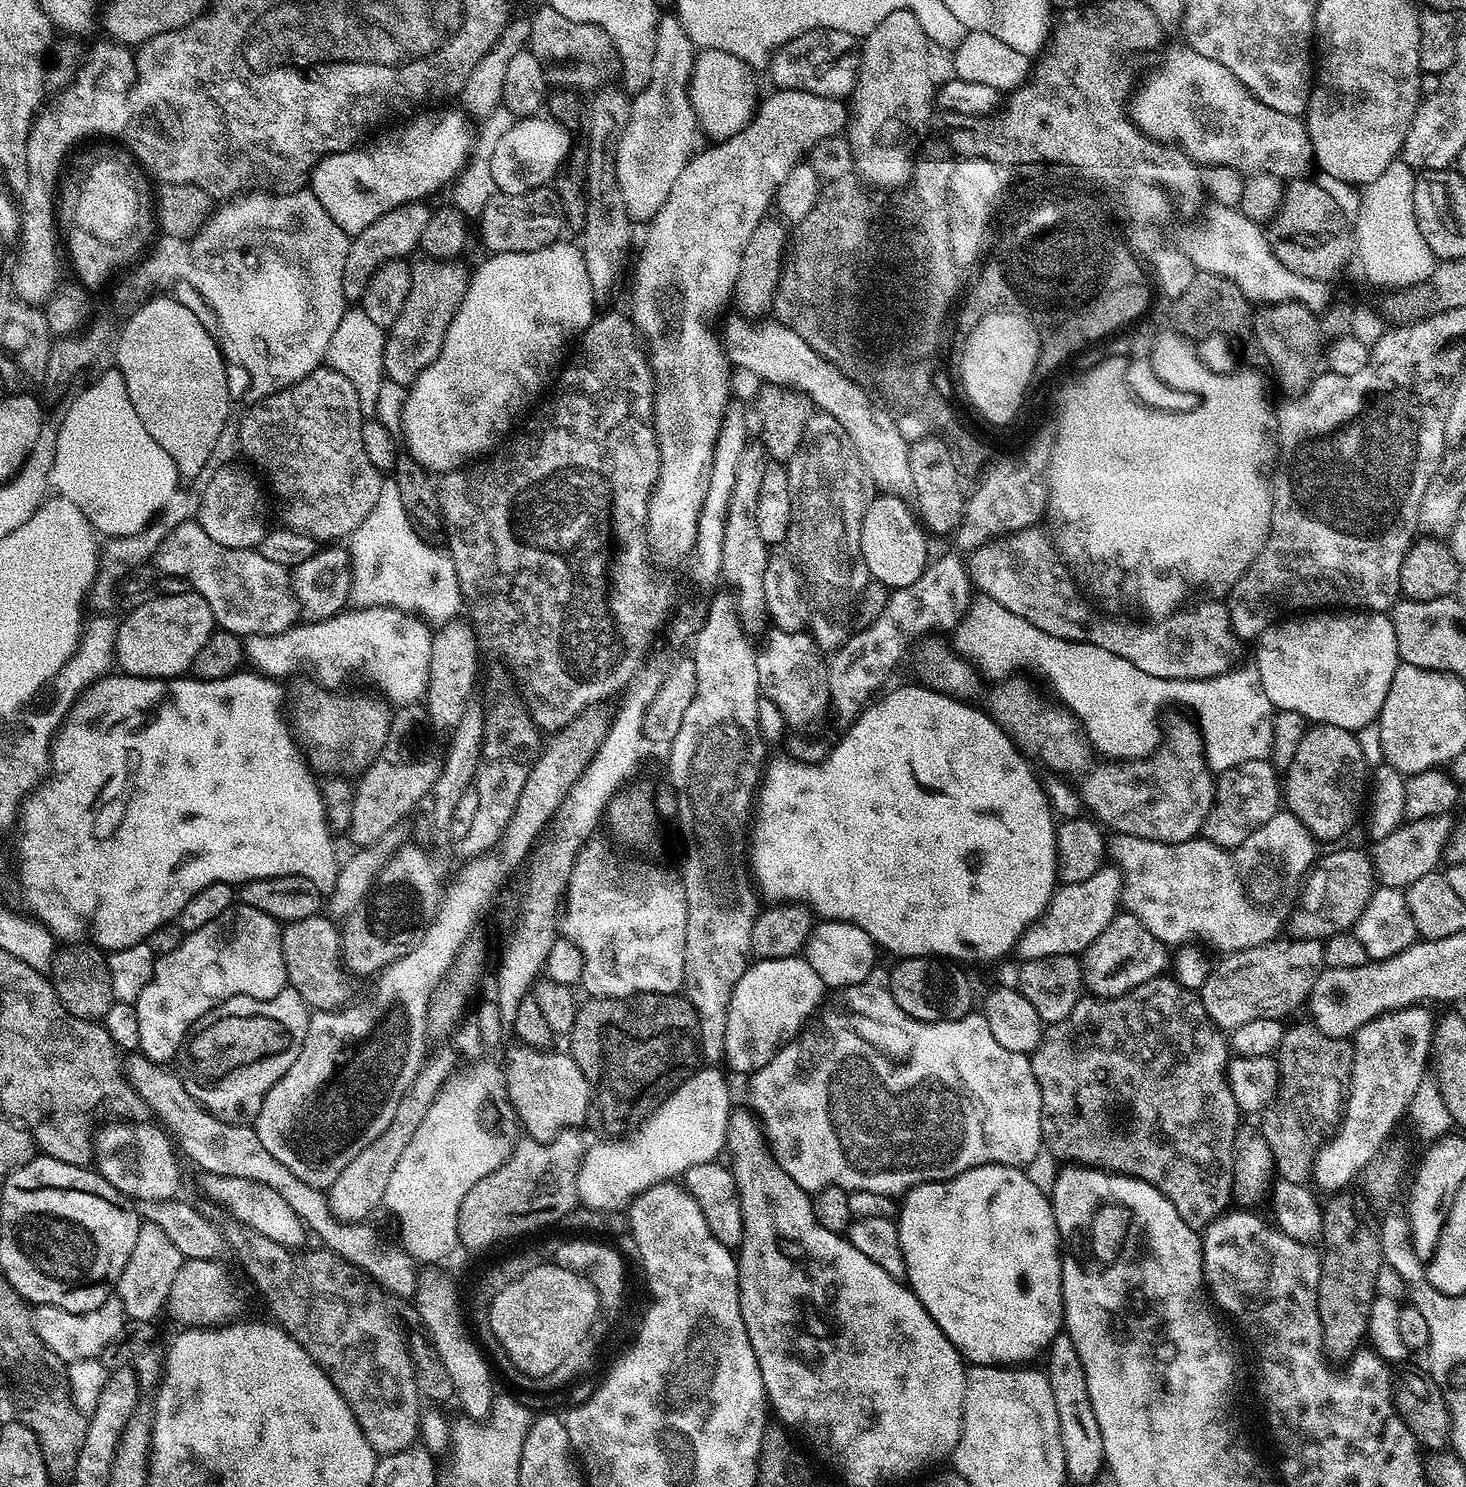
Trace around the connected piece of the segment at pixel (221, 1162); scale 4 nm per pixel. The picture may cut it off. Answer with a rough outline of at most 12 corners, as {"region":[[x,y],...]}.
{"region":[[149,1056],[123,1061],[128,1084],[203,1173],[270,1186],[327,1251],[396,1296],[418,1268],[371,1223],[341,1222],[258,1142],[227,1124]]}

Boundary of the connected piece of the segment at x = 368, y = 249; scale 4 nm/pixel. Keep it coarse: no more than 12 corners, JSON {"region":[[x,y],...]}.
{"region":[[402,204],[351,237],[345,301],[385,261],[411,257],[433,209]]}

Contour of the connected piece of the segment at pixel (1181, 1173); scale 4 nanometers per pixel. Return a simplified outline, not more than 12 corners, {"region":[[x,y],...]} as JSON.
{"region":[[1168,974],[1081,995],[1030,1053],[1040,1139],[1233,1203],[1229,1037]]}

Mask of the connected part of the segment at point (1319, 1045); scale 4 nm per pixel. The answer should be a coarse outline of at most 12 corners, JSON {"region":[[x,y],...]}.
{"region":[[1287,1029],[1262,1134],[1283,1183],[1308,1184],[1336,1135],[1352,1040]]}

